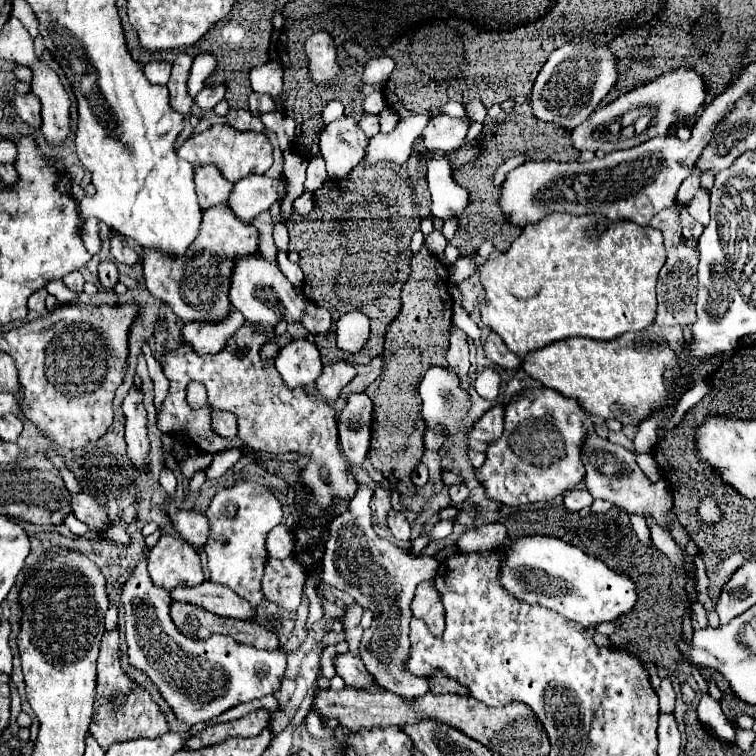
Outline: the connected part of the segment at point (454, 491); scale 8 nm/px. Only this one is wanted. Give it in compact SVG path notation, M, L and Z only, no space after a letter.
M459 484L459 486L449 486L449 496L451 496L453 504L461 506L461 504L467 500L467 496L469 496L469 488L467 488L465 484Z

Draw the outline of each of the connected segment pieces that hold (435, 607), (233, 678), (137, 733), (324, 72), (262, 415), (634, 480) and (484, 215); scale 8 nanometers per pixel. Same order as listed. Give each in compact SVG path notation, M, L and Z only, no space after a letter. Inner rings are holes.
M421 582L415 590L415 598L411 602L411 614L422 619L435 636L441 636L445 629L444 608L437 598L437 590L433 590L433 582Z
M145 560L139 562L125 582L121 602L125 608L129 662L145 670L173 708L179 722L193 726L211 720L237 704L263 698L279 688L285 674L285 652L281 648L257 650L223 634L213 634L203 640L183 636L169 616L173 600L167 590L153 584Z
M113 628L103 634L101 650L97 660L97 692L95 692L95 712L89 726L89 734L99 742L103 750L109 750L111 744L135 738L157 738L169 732L169 724L161 714L159 704L153 702L151 694L137 686L121 668L121 650L119 650L119 628Z
M317 32L305 44L305 52L309 58L309 74L317 84L327 84L337 76L337 58L335 46L329 34Z
M245 322L237 334L231 336L221 354L199 356L189 344L181 344L177 350L163 354L161 368L171 382L171 388L159 408L157 428L163 434L175 436L207 454L217 454L229 448L249 448L253 452L299 452L309 456L311 462L301 472L301 484L309 490L309 502L303 506L303 514L307 518L327 518L333 506L333 498L351 500L357 490L357 482L351 476L351 466L339 452L335 410L327 400L307 394L305 388L291 390L285 386L273 362L263 362L259 356L259 350L267 340L269 334L263 328ZM245 346L249 352L243 358L237 358L235 350ZM191 380L201 382L207 388L209 406L233 412L237 416L239 432L235 438L221 438L209 428L211 408L193 410L187 404L185 396L187 384Z
M591 432L585 436L581 446L581 460L585 466L585 486L591 492L593 498L609 500L623 508L625 512L637 512L637 514L653 514L661 528L665 528L667 514L673 512L673 496L669 484L661 478L657 484L651 484L647 476L641 472L641 468L635 464L635 454L625 450L623 446L611 444L607 438L601 438L599 434Z
M507 114L503 122L495 122L495 124L485 124L483 134L481 134L481 154L477 160L471 160L469 164L463 164L461 168L457 168L453 172L455 182L469 190L469 204L467 208L457 216L459 220L459 230L455 232L451 244L459 248L459 252L463 256L471 256L477 252L477 246L483 240L491 240L495 244L495 248L499 248L501 252L505 252L515 236L521 232L515 226L509 226L503 222L503 214L499 208L499 188L493 188L491 180L493 180L493 172L495 168L515 156L515 154L527 154L527 158L531 160L557 160L557 162L567 162L567 160L575 160L575 152L571 148L571 138L567 130L561 130L559 126L553 124L545 124L537 118L527 118L521 114Z

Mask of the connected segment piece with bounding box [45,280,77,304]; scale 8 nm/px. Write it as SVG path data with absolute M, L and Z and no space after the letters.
M53 280L53 282L49 282L45 288L47 288L49 294L53 294L53 296L57 298L59 304L71 304L71 302L77 298L77 294L71 292L61 280Z

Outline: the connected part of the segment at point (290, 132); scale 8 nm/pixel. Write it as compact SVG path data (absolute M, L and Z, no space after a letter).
M263 112L259 114L265 128L279 136L279 146L285 152L293 150L293 136L295 136L295 122L287 118L283 112Z

